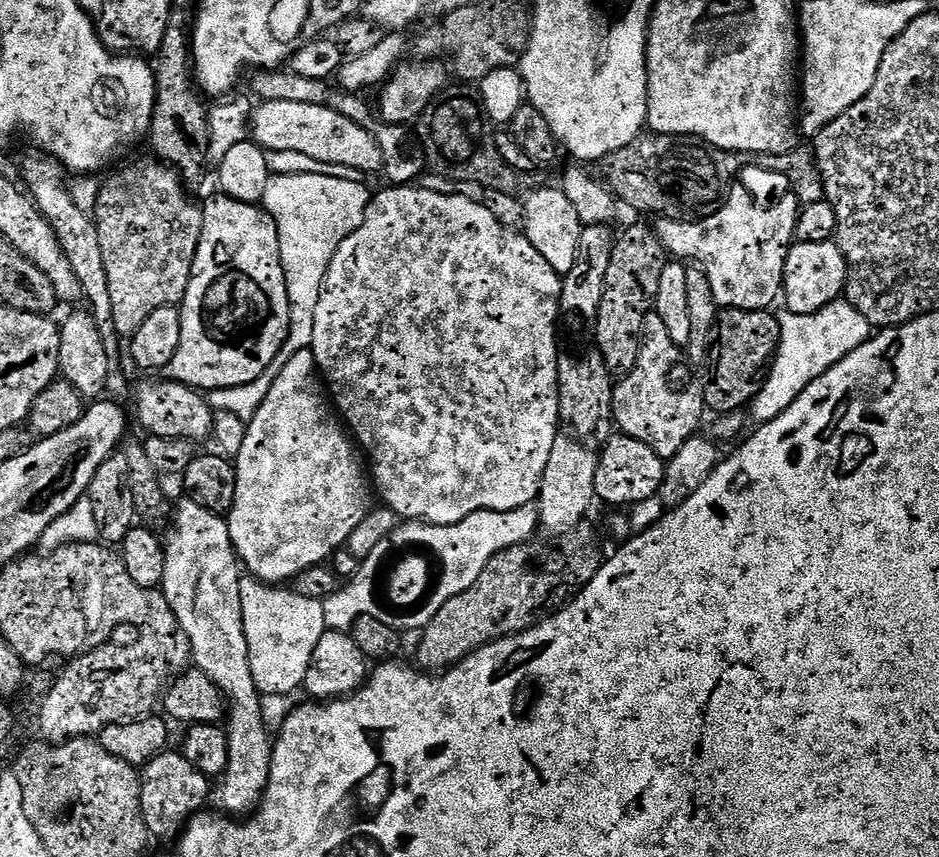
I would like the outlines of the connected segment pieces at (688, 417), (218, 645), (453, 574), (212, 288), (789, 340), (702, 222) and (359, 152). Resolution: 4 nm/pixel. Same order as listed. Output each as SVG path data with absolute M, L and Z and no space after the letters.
M653 310L644 319L644 339L640 342L640 353L634 370L627 376L619 377L612 390L612 420L619 431L630 438L638 438L638 442L646 442L654 454L658 454L665 462L672 459L691 436L701 431L700 419L706 416L704 407L705 385L696 377L697 369L689 363L685 349L671 336L665 322Z
M184 498L180 505L175 505L174 516L176 512L176 521L172 524L172 533L169 534L168 540L166 538L165 551L165 572L162 583L162 591L164 597L170 604L170 609L174 610L177 616L177 621L182 626L182 630L186 634L186 638L192 647L192 659L195 667L203 670L211 680L220 687L220 691L224 693L226 701L226 731L228 733L228 770L223 777L222 783L224 785L220 788L220 804L225 813L231 814L233 817L240 818L245 814L252 814L260 807L260 802L264 798L264 791L268 785L270 778L270 770L272 769L272 746L274 743L273 733L268 733L268 724L264 721L264 708L260 705L262 701L262 693L258 690L258 686L254 682L254 674L250 672L250 654L246 646L246 634L244 633L244 623L242 622L242 598L240 597L240 578L242 575L242 565L237 557L236 550L232 546L232 539L230 538L230 530L228 529L227 519L223 515L216 515L210 510L203 508L194 502L191 498Z
M535 503L518 506L518 510L509 512L475 512L462 518L462 522L446 526L423 522L401 523L386 539L378 542L378 546L369 556L363 557L361 564L364 565L357 570L356 577L349 584L347 581L343 586L337 588L336 593L324 601L324 613L328 628L334 631L348 632L356 624L356 620L363 616L373 616L378 618L378 622L394 620L394 618L386 618L386 614L382 614L382 610L374 598L374 588L372 588L372 576L376 574L380 556L386 552L386 548L390 544L396 546L396 544L406 544L406 542L428 542L444 558L448 558L448 574L442 582L440 592L434 596L432 606L428 606L420 614L396 618L397 630L406 630L406 628L422 630L432 621L434 614L438 614L438 610L442 610L442 606L446 606L446 602L450 602L450 598L454 598L454 594L462 594L462 590L470 590L470 586L474 586L474 582L478 582L478 574L482 574L482 570L486 570L486 562L490 562L490 558L494 558L494 554L498 554L510 546L529 543L535 537L532 535L538 532L539 528L540 510Z
M216 194L209 204L203 205L204 217L202 218L202 238L198 242L198 250L192 267L190 286L184 295L184 303L179 305L182 318L182 342L178 346L178 354L168 364L167 371L171 379L178 384L186 384L197 390L211 390L214 388L237 388L246 386L246 382L254 382L271 364L276 363L278 354L290 334L290 298L286 290L286 274L282 270L282 258L280 257L280 243L278 242L278 226L269 212L264 211L260 204L247 204L238 202L234 198L223 194Z
M844 298L830 302L814 314L785 311L783 315L779 317L780 347L767 369L764 383L760 385L760 393L750 405L750 416L752 412L757 425L769 424L778 418L778 414L782 414L782 410L786 410L786 406L790 406L814 378L826 374L839 360L858 350L858 346L865 344L874 332L872 323L862 318L862 314Z
M736 186L727 193L719 210L712 215L699 220L660 218L655 221L654 231L665 252L677 261L691 262L705 272L721 309L763 312L771 309L775 300L781 299L784 267L796 240L796 220L801 207L791 194L776 206L763 208L747 190Z
M306 102L261 103L251 118L251 139L269 151L294 150L306 154L318 162L334 162L334 166L350 166L355 172L380 174L384 171L382 146L378 146L375 135L369 129L350 122L328 104Z

